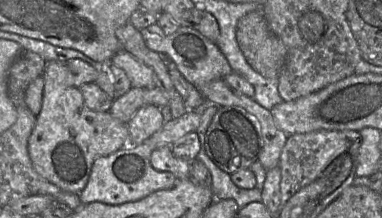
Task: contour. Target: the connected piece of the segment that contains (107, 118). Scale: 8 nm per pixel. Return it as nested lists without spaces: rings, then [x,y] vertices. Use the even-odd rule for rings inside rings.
[[[49,61],[43,71],[42,108],[28,140],[28,152],[36,172],[62,191],[79,194],[86,186],[93,163],[128,143],[129,128],[108,112],[91,110],[74,86],[66,63]]]

